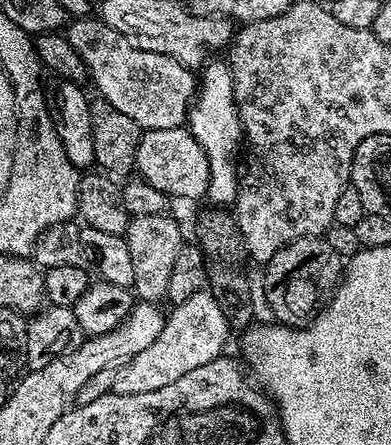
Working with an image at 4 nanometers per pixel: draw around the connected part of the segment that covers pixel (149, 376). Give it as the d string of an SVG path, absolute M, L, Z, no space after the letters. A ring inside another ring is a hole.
M204 289L189 296L189 300L174 303L170 308L171 314L169 310L161 336L157 336L149 348L137 352L137 356L133 356L133 360L129 360L121 372L116 373L114 393L133 396L137 392L157 392L157 388L173 384L173 380L185 376L185 372L193 372L193 368L201 368L201 364L209 364L209 360L224 353L223 345L227 342L229 327L214 293Z

